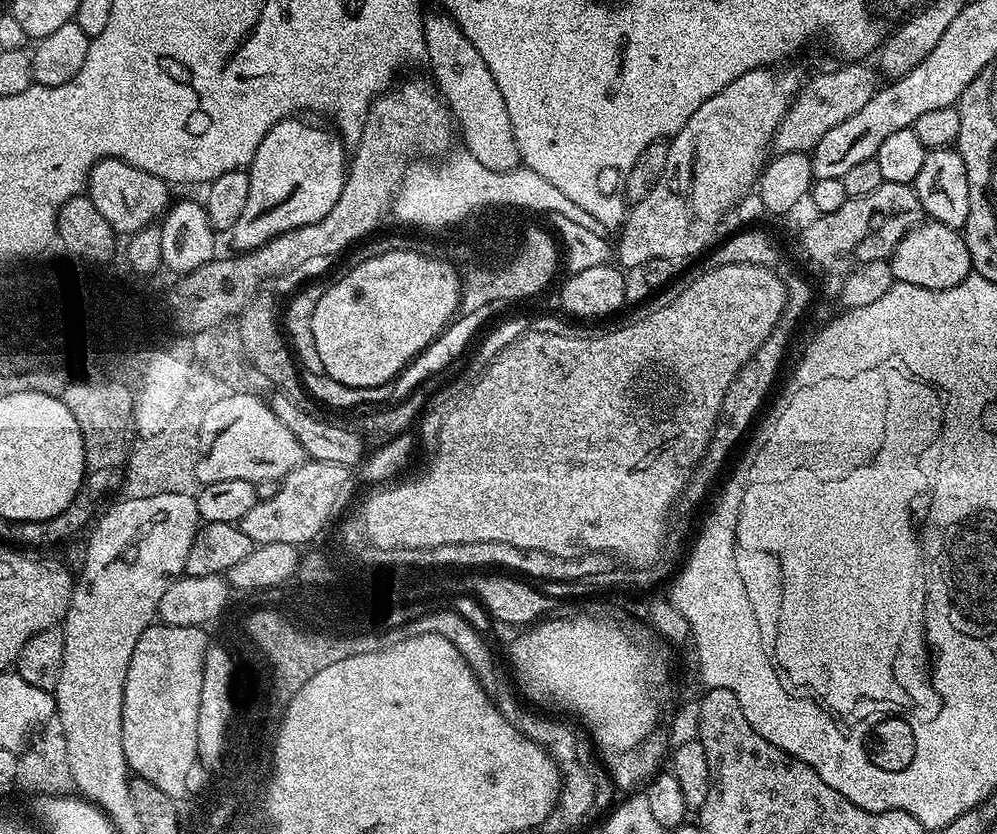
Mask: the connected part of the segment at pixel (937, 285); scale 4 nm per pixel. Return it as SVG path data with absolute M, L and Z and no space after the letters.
M929 219L911 228L898 242L890 257L893 281L910 286L922 286L926 290L946 290L956 286L972 272L970 250L963 235L957 229Z

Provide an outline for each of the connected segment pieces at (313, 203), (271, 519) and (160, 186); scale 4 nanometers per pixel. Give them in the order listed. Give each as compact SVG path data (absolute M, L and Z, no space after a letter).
M289 118L287 120L279 120L271 130L266 134L266 138L262 138L262 142L258 146L258 150L254 154L252 163L247 169L248 181L250 182L250 194L246 194L246 206L242 206L242 214L238 214L238 222L234 222L230 233L230 239L237 253L243 254L251 252L254 248L261 248L268 240L273 240L275 236L281 236L283 232L289 232L295 228L310 226L312 223L318 222L324 218L326 214L330 214L334 204L338 201L338 196L342 194L342 188L346 175L346 156L344 158L345 141L339 135L327 132L324 128L319 128L316 124L307 124L304 118Z
M305 459L303 464L290 470L279 481L277 493L273 497L257 499L256 504L250 506L250 510L240 519L238 527L242 534L246 534L246 538L252 540L253 545L272 542L311 545L317 539L315 536L320 536L327 530L328 524L337 519L336 524L344 516L342 514L356 492L356 484L358 485L357 477L349 465Z
M106 159L100 160L88 176L86 195L98 206L98 214L110 222L110 226L117 234L131 234L142 230L148 224L155 224L169 211L170 199L168 200L169 185L157 173L138 170L130 166L124 160Z

